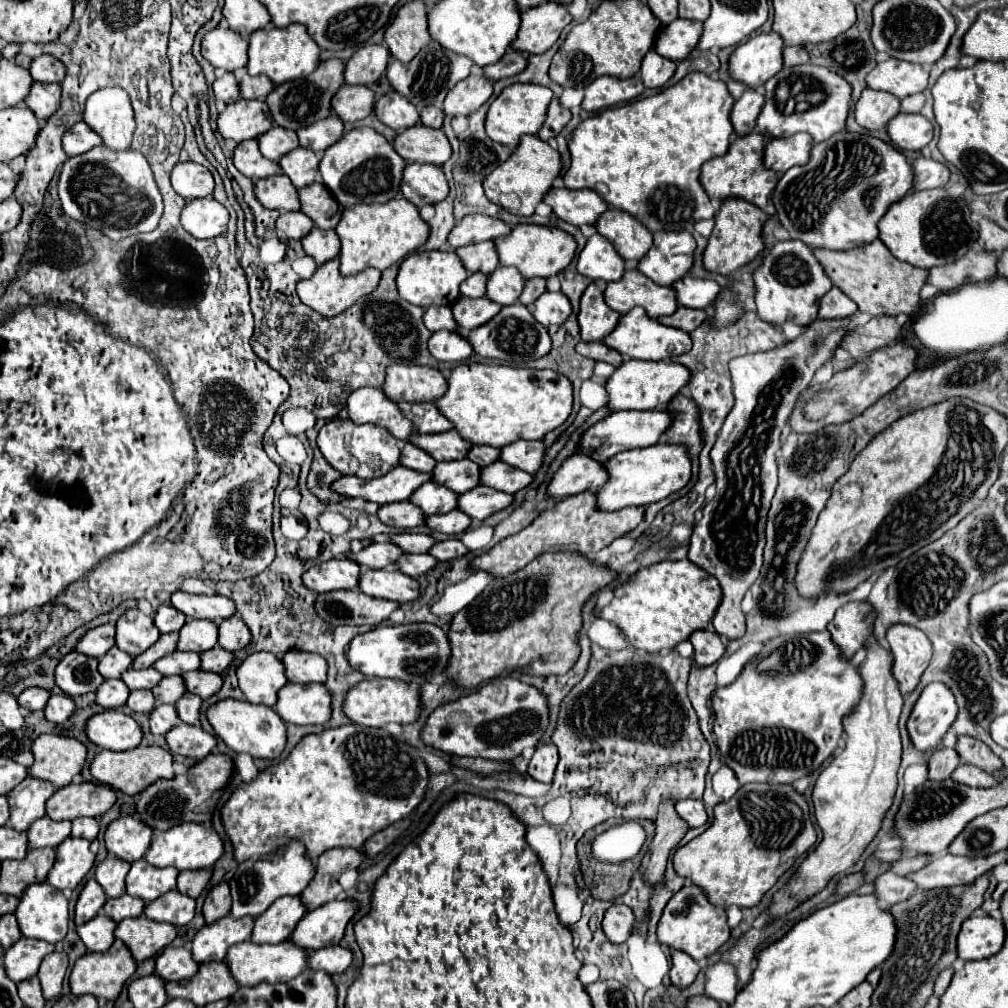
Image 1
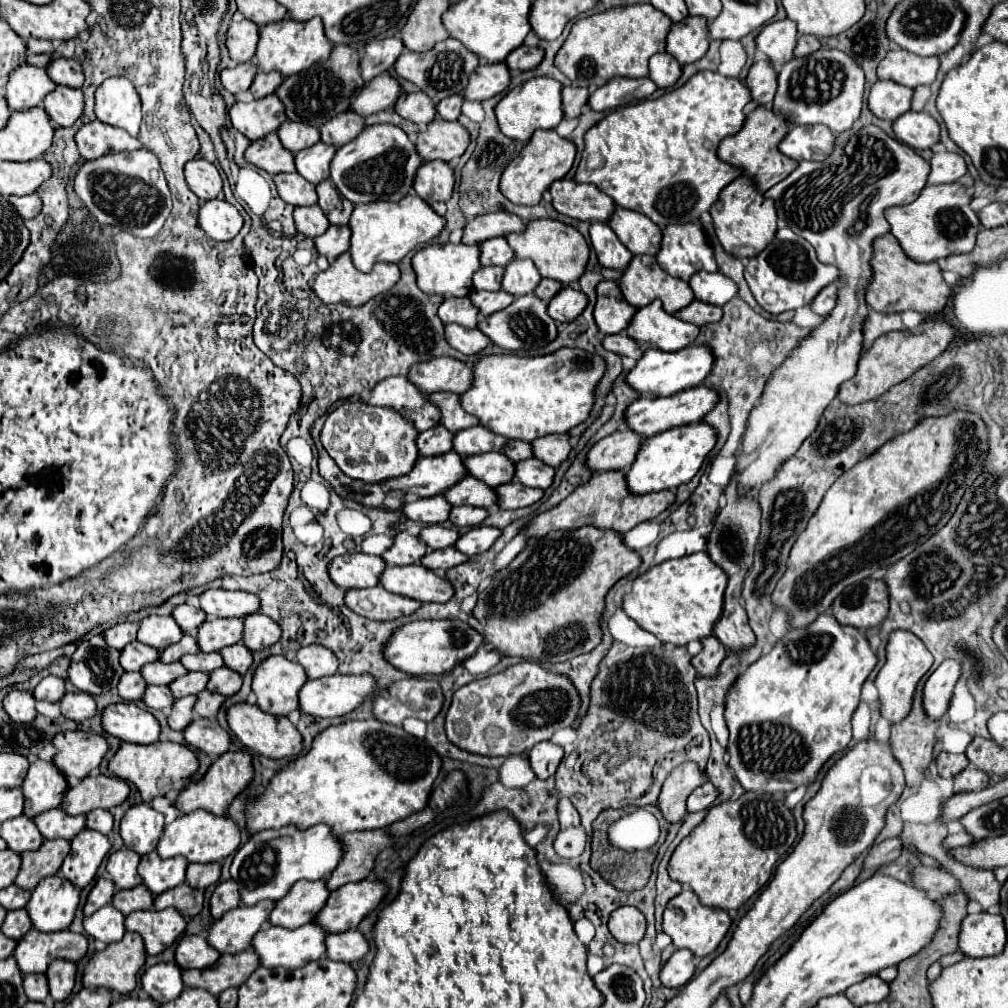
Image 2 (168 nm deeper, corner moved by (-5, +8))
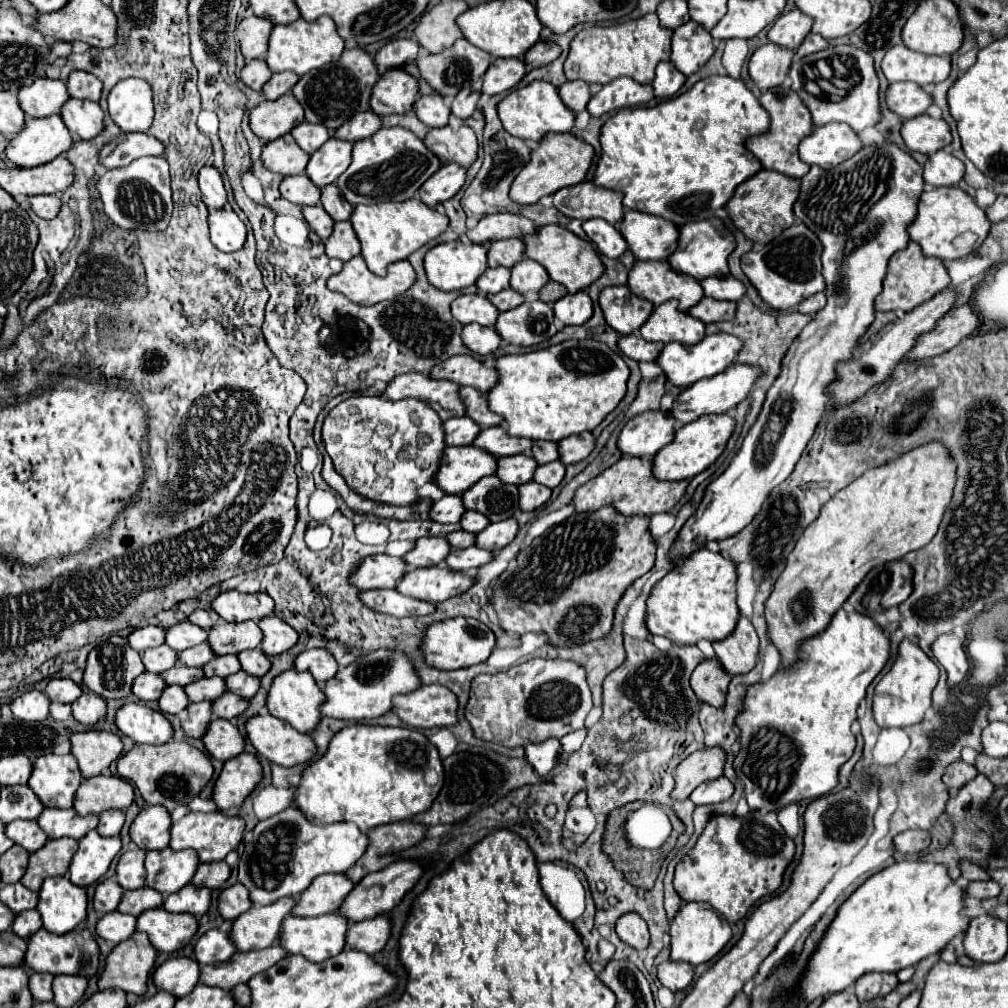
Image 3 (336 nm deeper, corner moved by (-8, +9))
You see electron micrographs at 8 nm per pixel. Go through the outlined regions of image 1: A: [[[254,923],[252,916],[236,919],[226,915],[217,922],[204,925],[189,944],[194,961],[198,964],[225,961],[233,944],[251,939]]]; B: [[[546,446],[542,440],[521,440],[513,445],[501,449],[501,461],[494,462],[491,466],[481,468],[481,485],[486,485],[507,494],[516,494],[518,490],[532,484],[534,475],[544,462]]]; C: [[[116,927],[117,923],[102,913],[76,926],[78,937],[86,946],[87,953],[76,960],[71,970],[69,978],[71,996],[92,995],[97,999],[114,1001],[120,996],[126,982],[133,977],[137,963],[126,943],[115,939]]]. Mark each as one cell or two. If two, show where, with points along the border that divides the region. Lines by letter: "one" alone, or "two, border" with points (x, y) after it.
A: one
B: two, border (501, 461), (503, 460), (519, 469), (524, 469), (533, 475)
C: two, border (115, 939), (104, 951), (87, 951)

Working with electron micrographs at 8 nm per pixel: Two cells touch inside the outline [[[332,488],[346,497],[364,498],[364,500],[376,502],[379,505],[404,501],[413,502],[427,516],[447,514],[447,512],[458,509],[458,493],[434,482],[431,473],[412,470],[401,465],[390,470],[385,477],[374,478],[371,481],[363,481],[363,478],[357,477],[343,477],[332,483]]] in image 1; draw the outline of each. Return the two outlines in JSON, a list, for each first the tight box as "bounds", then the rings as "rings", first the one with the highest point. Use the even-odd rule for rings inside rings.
[{"bounds":[332,465,433,505],"rings":[[[398,465],[385,477],[374,478],[371,481],[363,481],[363,478],[357,477],[343,477],[332,483],[332,488],[346,497],[364,498],[384,505],[409,501],[412,494],[429,481],[433,481],[431,473]]]},{"bounds":[409,481,459,516],"rings":[[[429,481],[412,494],[409,502],[419,506],[427,516],[433,516],[447,514],[447,512],[458,509],[458,497],[459,494],[454,490],[450,490],[442,484],[437,484],[437,482]]]}]

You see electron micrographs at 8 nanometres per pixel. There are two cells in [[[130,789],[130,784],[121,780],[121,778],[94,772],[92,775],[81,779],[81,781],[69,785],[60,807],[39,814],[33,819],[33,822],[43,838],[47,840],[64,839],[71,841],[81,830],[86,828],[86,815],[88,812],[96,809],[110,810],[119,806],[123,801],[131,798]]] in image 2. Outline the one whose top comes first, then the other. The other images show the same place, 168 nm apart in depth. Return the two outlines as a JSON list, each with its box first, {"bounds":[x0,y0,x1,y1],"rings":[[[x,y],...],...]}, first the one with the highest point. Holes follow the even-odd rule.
[{"bounds":[60,772,131,816],"rings":[[[98,772],[69,785],[60,808],[71,816],[87,815],[91,810],[110,810],[128,798],[131,786],[116,776]]]},{"bounds":[33,807,86,841],"rings":[[[58,807],[39,814],[33,819],[33,822],[43,838],[71,841],[86,828],[86,815],[71,816]]]}]

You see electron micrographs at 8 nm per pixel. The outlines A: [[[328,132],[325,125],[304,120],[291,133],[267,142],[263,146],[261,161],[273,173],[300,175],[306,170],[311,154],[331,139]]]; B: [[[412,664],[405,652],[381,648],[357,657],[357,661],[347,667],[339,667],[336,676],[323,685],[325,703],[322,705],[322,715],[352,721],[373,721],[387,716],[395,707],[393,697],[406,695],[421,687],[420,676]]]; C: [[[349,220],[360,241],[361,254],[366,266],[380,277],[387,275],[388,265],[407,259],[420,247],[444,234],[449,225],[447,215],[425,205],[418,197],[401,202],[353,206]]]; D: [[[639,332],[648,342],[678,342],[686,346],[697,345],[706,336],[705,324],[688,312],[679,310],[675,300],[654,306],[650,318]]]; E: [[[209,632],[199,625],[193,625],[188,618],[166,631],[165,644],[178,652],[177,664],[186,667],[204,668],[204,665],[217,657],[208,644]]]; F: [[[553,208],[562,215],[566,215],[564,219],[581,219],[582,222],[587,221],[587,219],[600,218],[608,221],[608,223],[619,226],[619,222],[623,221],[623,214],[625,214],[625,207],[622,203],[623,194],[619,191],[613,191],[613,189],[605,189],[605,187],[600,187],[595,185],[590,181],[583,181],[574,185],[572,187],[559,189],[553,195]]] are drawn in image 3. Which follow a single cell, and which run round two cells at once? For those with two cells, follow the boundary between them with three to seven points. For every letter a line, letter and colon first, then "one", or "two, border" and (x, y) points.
A: two, border (291, 133), (294, 140), (310, 154)
B: one
C: one
D: one
E: two, border (206, 642), (199, 642), (184, 648), (178, 653)
F: one

